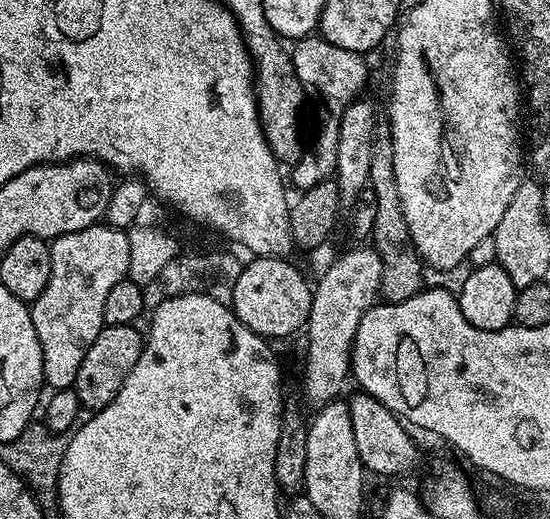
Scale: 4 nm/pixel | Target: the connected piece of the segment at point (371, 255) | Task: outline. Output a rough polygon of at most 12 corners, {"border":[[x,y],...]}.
{"border":[[348,250],[315,283],[304,394],[350,382],[352,342],[381,297],[382,260]]}

